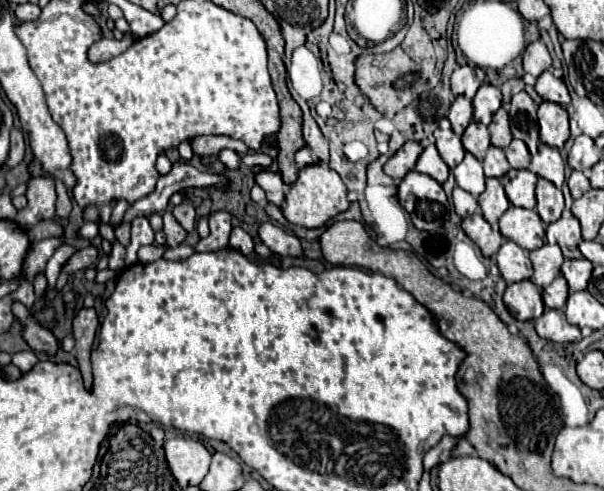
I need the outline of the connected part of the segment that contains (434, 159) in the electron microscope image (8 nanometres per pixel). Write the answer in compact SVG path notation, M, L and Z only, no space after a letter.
M429 144L429 146L421 152L415 170L421 172L421 174L427 174L427 176L431 176L431 178L435 178L439 184L443 184L443 182L447 180L447 176L449 176L449 168L447 168L447 164L441 160L435 144Z

